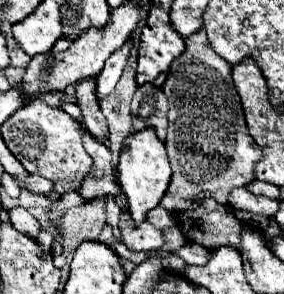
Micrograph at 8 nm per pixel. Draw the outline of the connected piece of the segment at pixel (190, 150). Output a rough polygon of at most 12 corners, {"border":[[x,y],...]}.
{"border":[[185,38],[163,92],[161,208],[227,204],[263,158],[231,64]]}

